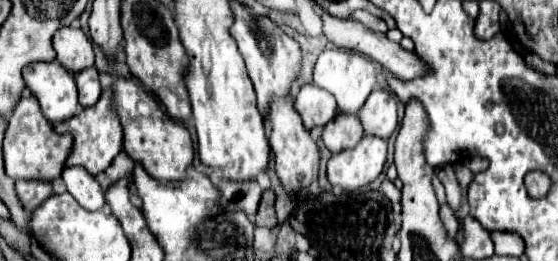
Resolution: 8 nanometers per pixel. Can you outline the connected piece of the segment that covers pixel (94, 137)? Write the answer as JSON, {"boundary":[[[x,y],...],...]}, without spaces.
{"boundary":[[[105,87],[97,105],[83,109],[79,115],[71,117],[65,125],[75,139],[71,155],[67,159],[69,167],[79,165],[79,167],[85,167],[91,175],[99,175],[111,165],[115,155],[123,149],[123,129],[117,113],[113,113],[113,87]]]}

